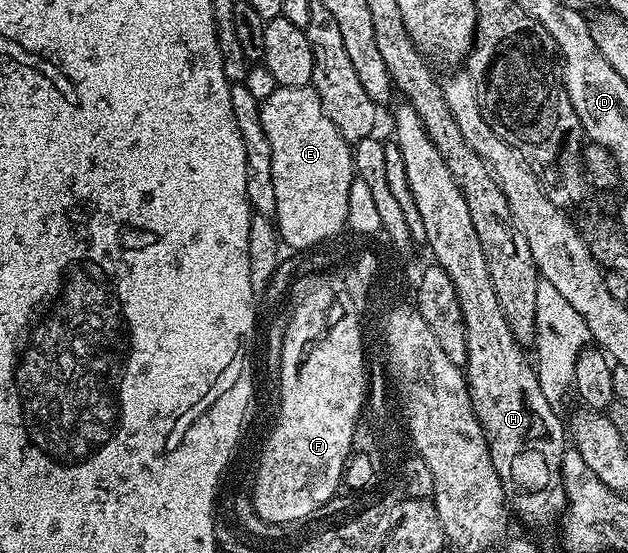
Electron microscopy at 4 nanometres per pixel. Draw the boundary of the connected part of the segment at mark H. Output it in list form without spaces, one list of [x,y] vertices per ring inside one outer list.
[[[399,103],[394,112],[393,143],[398,145],[400,155],[404,158],[404,170],[408,170],[408,186],[412,186],[412,198],[416,198],[416,210],[420,210],[420,219],[424,222],[426,235],[425,247],[430,247],[433,259],[452,278],[452,286],[456,286],[456,294],[460,302],[460,310],[466,327],[466,363],[464,375],[470,388],[470,401],[474,413],[482,429],[486,431],[486,445],[492,458],[492,466],[496,466],[496,474],[506,492],[509,505],[520,515],[530,520],[550,520],[561,517],[566,511],[566,491],[562,481],[562,459],[568,451],[568,428],[558,417],[559,409],[544,398],[544,390],[540,390],[538,374],[533,363],[526,361],[523,345],[512,334],[508,322],[504,318],[504,310],[500,310],[500,302],[496,302],[496,290],[492,290],[492,278],[488,274],[488,262],[484,258],[484,250],[480,247],[480,238],[476,238],[476,226],[472,226],[472,214],[468,214],[468,202],[464,202],[464,194],[452,178],[452,170],[448,170],[448,162],[440,158],[440,150],[428,138],[428,130],[424,130],[424,122],[420,122],[420,114],[410,104]]]

